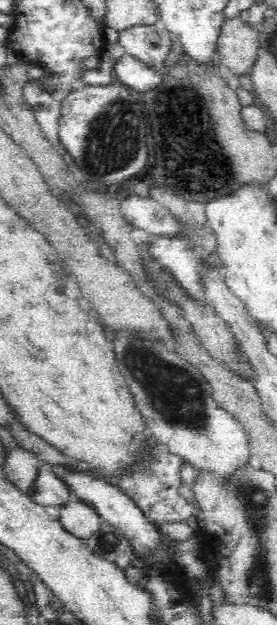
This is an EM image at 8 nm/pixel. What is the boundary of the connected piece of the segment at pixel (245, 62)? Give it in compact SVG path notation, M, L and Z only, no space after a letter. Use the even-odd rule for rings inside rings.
M240 17L226 19L217 38L219 63L229 68L233 76L249 75L253 71L259 52L259 31Z

